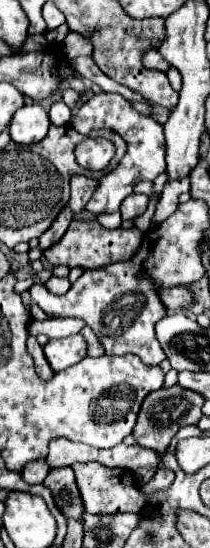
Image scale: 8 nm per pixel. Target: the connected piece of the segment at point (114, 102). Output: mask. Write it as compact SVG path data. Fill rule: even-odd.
M95 94L87 102L83 102L77 112L71 118L71 128L75 128L79 134L87 134L89 130L95 128L105 128L117 132L125 142L127 142L127 152L125 158L117 164L117 168L109 170L99 178L99 186L91 200L87 202L87 210L93 214L101 212L117 212L121 202L133 192L133 186L141 180L155 180L163 170L165 170L165 138L163 138L163 128L157 124L153 118L139 114L123 96L119 94Z

